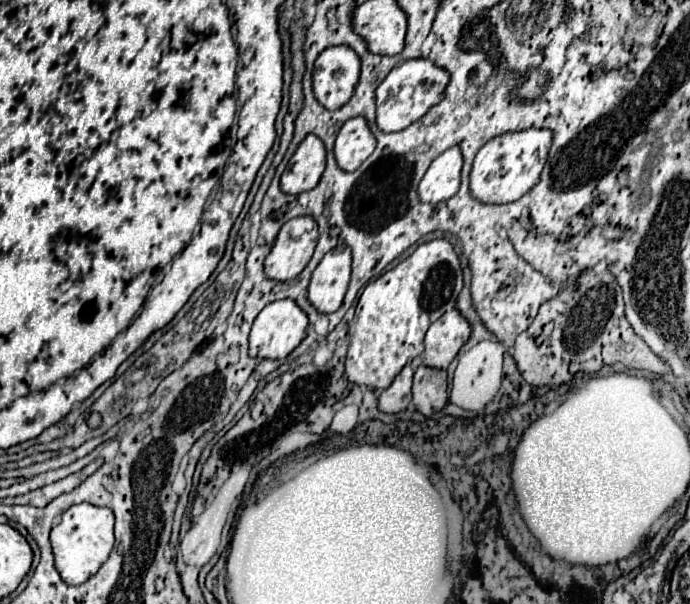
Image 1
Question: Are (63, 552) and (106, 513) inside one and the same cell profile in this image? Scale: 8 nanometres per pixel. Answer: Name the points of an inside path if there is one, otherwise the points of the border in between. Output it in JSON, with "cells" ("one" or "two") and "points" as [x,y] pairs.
{"cells":"one","points":[[73,539]]}

